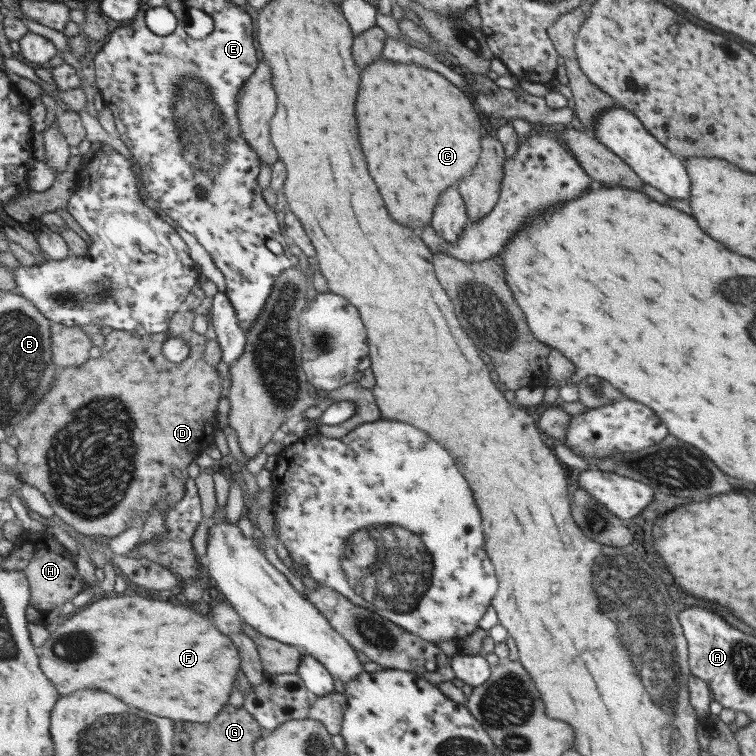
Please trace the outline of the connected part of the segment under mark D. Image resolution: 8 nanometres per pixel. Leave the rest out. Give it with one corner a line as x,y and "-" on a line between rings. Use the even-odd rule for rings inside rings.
183,309
178,312
170,324
168,332
143,335
136,332
113,329
105,338
105,343
101,348
102,355
93,360
91,358
86,364
77,367
60,368
57,372
56,382
52,390
37,404
27,422
21,422
11,431
19,440
17,446
20,456
17,472
19,477
26,483
38,489
53,508
55,514
62,521
62,525
69,524
81,535
89,534
97,539
119,536
123,534
137,516
153,516
153,512
160,509
161,514
166,515
171,508
175,508
180,500
184,500
186,494
186,482
190,476
189,467
194,462
198,454
214,442
213,430
217,422
217,406
223,397
223,382
219,370
215,370
209,364
206,357
207,336
198,334
193,330
195,322
195,312
-
169,335
181,336
187,339
192,347
191,356
181,363
170,362
165,356
163,348

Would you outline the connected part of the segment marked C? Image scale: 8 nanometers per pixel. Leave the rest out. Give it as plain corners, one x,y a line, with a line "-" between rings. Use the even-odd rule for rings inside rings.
387,58
369,66
363,72
357,100
359,140
389,214
420,232
432,224
441,194
477,168
483,126
467,94
439,72

